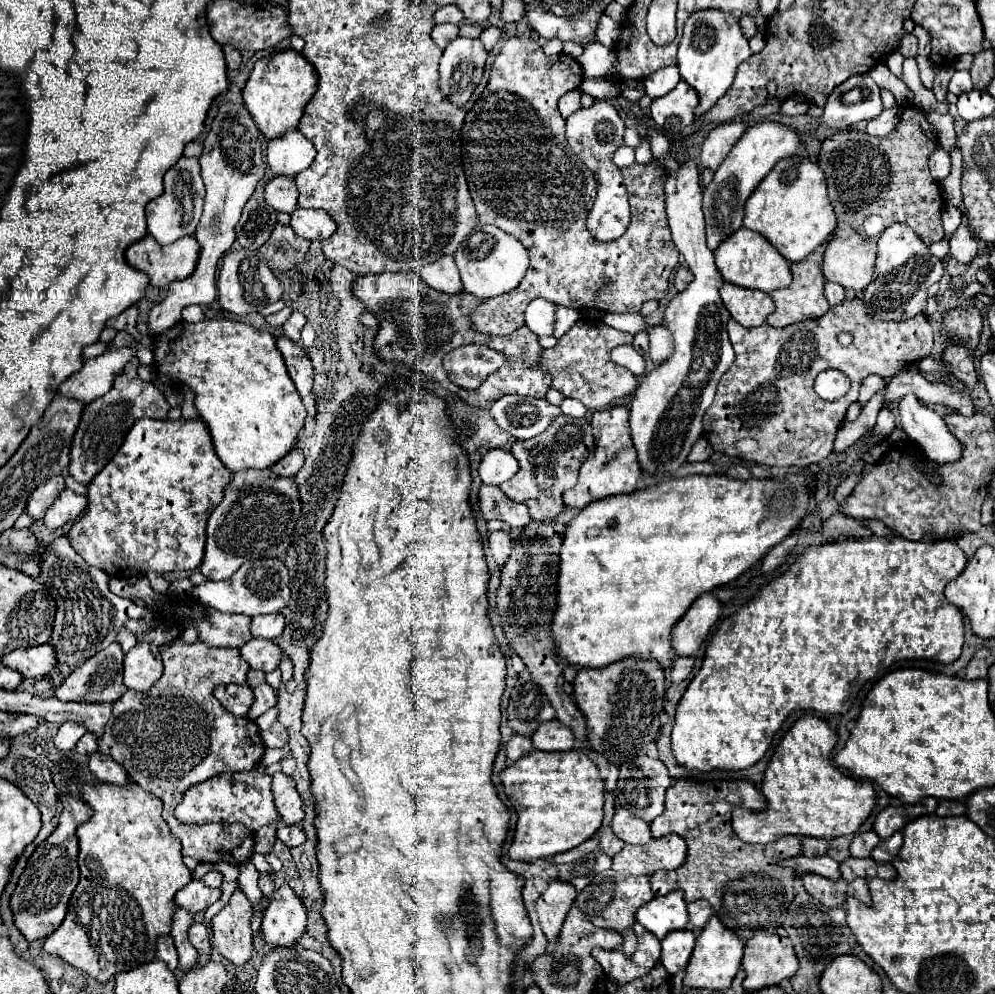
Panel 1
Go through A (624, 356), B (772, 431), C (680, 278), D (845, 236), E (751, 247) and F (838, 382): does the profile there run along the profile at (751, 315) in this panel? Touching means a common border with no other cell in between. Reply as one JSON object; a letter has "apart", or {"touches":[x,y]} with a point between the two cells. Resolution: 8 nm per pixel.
{"A":"apart","B":{"touches":[746,326]},"C":"apart","D":"apart","E":{"touches":[747,287]},"F":"apart"}

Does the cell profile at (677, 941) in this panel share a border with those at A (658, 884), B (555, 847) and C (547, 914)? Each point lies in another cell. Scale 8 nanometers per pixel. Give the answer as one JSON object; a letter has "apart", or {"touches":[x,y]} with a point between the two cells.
{"A":"apart","B":"apart","C":"apart"}

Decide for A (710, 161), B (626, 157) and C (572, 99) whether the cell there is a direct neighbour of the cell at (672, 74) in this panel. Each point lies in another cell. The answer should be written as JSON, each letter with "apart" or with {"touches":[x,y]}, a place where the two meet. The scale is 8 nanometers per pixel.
{"A":"apart","B":"apart","C":"apart"}

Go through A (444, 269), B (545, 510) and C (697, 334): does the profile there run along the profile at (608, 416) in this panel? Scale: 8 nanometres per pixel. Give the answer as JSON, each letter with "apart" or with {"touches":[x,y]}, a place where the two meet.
{"A":"apart","B":{"touches":[582,462]},"C":{"touches":[633,443]}}

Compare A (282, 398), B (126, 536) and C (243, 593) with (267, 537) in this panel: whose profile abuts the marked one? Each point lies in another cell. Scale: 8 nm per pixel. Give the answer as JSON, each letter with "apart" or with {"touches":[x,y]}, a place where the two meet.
{"A":{"touches":[251,467]},"B":{"touches":[209,517]},"C":{"touches":[242,564]}}

